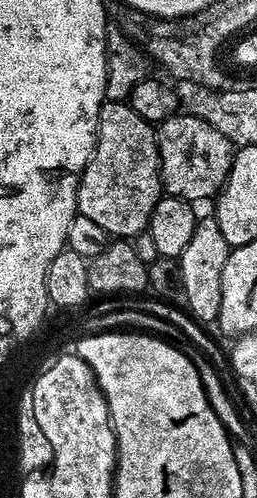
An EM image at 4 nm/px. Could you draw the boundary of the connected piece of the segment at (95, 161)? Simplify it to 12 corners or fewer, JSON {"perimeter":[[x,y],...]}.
{"perimeter":[[105,100],[76,211],[112,239],[162,196],[153,122]]}

